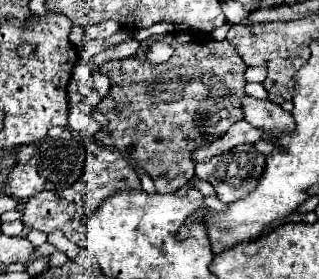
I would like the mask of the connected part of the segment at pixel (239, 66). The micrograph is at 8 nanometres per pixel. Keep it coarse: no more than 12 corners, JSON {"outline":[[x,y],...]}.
{"outline":[[232,43],[106,61],[94,135],[174,193],[244,119]]}

